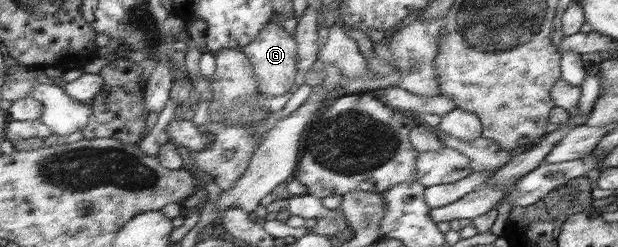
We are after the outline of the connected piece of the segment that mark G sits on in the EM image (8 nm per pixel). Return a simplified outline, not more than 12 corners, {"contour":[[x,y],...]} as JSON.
{"contour":[[272,22],[242,51],[262,95],[294,85],[298,42]]}

